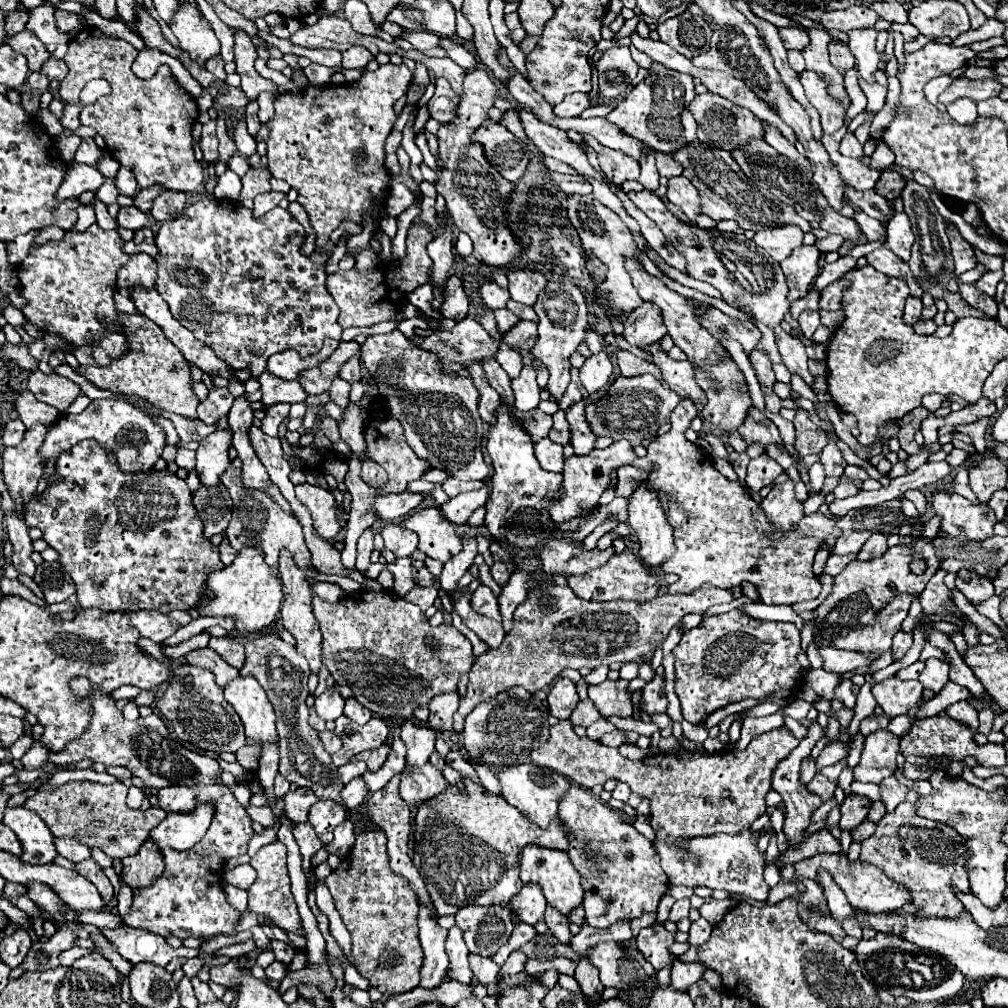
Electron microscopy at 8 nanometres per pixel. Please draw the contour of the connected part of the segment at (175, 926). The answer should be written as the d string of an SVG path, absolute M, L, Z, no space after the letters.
M170 785L164 789L158 789L156 793L160 807L166 813L188 813L192 809L196 809L200 803L208 803L214 801L216 803L216 813L214 819L204 835L204 839L194 845L190 851L174 851L174 849L162 849L164 855L164 873L154 879L150 885L142 887L142 889L134 889L134 899L132 899L132 907L130 913L124 917L124 925L128 927L136 927L136 929L144 929L150 931L154 935L162 935L162 937L178 937L178 939L212 939L220 933L234 933L234 927L238 925L240 913L228 905L226 897L224 897L224 889L222 889L222 867L226 863L226 857L238 857L246 853L246 845L250 841L250 837L254 835L252 827L250 827L250 817L246 813L246 809L236 801L236 797L232 795L232 791L224 785Z

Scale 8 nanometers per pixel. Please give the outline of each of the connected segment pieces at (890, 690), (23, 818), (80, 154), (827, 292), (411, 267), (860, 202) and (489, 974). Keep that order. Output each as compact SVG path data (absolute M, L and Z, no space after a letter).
M890 677L882 683L876 683L871 691L884 713L896 717L904 715L912 705L922 701L924 687L920 681L902 681L898 677Z
M6 807L4 823L16 833L16 837L20 839L20 843L22 843L22 847L24 847L22 861L24 861L24 857L56 857L54 835L52 835L52 831L48 829L48 825L40 819L38 813L30 811L30 809L24 809L24 807Z
M82 139L78 151L76 151L76 157L74 161L78 163L84 163L84 165L90 165L90 167L96 167L96 161L100 159L102 151L96 147L94 139Z
M846 279L834 281L830 283L824 291L822 291L822 299L820 299L820 309L826 311L838 311L842 307L842 293L846 291L846 287L850 287L850 283Z
M412 223L406 237L406 257L394 259L394 261L380 261L376 271L372 273L358 273L356 269L344 271L338 269L336 273L328 275L326 287L330 295L334 297L340 317L338 323L346 327L370 327L382 321L404 321L402 305L408 301L408 293L412 293L416 287L430 283L430 269L432 261L428 257L426 245L434 239L432 231L424 223Z
M844 185L844 193L846 193L848 201L850 201L854 207L858 207L860 211L868 213L868 215L874 217L874 219L884 219L884 217L888 217L888 213L890 213L888 201L882 199L874 189L856 191L856 189Z
M468 955L468 961L470 961L470 969L472 969L474 977L478 977L478 981L482 985L498 983L500 965L496 965L492 959L484 959L484 957L478 957L478 955Z

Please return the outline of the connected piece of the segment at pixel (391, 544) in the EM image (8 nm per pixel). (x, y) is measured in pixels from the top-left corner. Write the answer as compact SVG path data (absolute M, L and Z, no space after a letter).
M390 523L382 529L382 537L386 541L386 549L390 549L396 557L408 557L418 547L416 533L404 531L394 523Z

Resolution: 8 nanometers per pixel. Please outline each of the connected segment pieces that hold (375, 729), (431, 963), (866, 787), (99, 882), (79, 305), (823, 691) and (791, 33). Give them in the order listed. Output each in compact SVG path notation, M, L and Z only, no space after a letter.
M346 717L336 719L336 735L342 739L344 745L342 745L342 749L338 753L332 755L334 765L342 767L352 757L356 757L358 753L380 747L388 739L388 733L390 733L388 725L378 717L370 719L364 727L356 725L354 721L350 721Z
M422 903L418 911L418 927L420 927L420 943L424 949L420 987L434 989L442 983L448 969L448 955L444 951L444 941L448 931L438 925L436 915L430 913Z
M852 781L852 791L858 793L858 795L872 797L874 801L880 799L880 789L878 789L876 783L858 783L858 781Z
M92 859L78 861L76 867L74 867L74 871L80 873L82 877L86 877L92 885L96 885L96 889L98 889L100 895L102 895L104 905L108 905L108 903L112 901L112 897L114 897L114 889L112 889L112 885L110 885L108 877L102 873L102 869L100 869Z
M92 225L86 233L72 229L62 241L50 241L42 247L34 245L28 257L18 265L20 293L28 299L28 305L22 309L24 317L42 331L64 337L70 345L92 345L98 365L108 365L128 349L124 335L102 329L96 319L96 313L106 315L108 327L112 319L116 319L118 311L112 299L116 271L128 261L122 245L124 241L118 231L102 231L98 225Z
M811 669L806 673L806 685L810 686L820 697L831 701L834 698L834 689L841 683L839 674L828 672L825 669Z
M796 25L784 27L778 33L780 33L780 39L782 39L782 43L784 43L786 49L798 49L798 51L802 51L808 45L808 41L810 41L808 33L802 27L796 27Z

